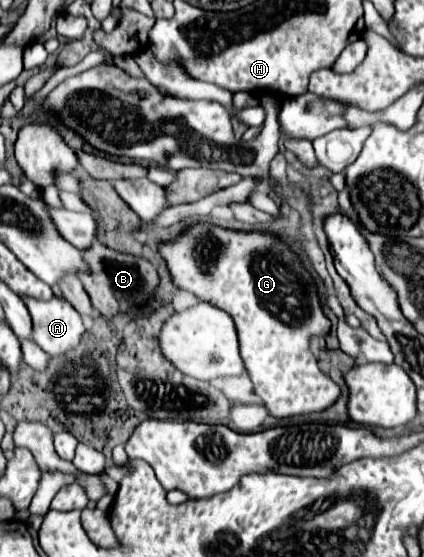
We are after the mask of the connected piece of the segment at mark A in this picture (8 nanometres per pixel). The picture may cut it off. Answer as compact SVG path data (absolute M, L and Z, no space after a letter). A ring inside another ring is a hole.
M25 299L33 317L33 339L51 357L65 357L73 351L87 333L81 315L63 299L51 301Z

